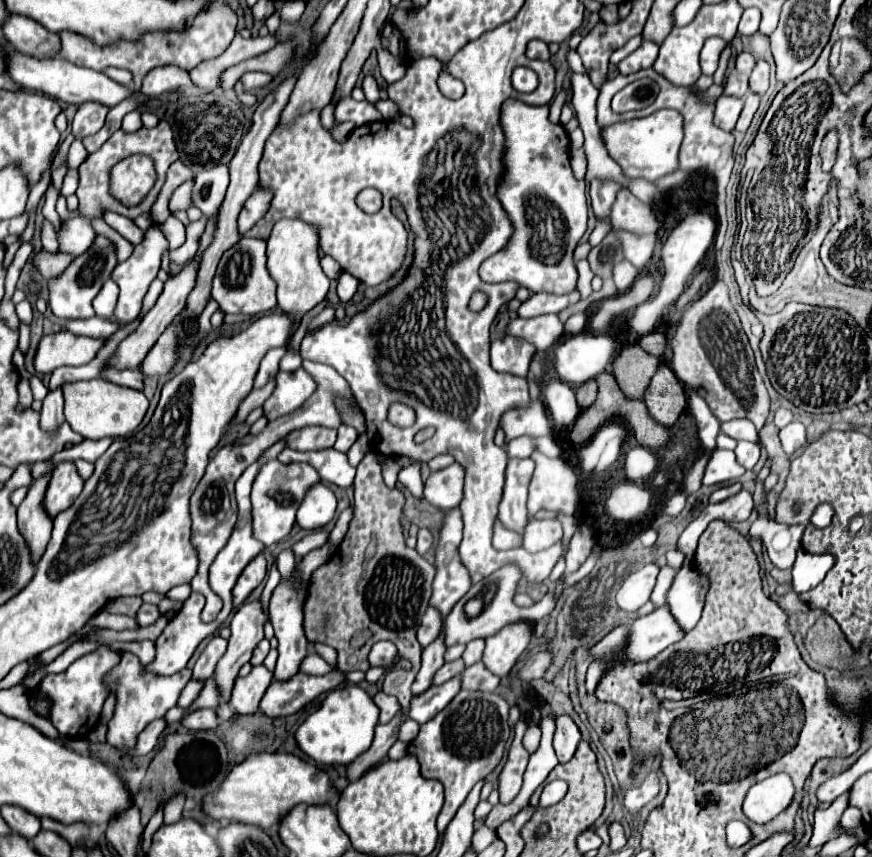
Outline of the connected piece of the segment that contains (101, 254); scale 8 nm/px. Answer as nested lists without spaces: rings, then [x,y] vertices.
[[[97,235],[93,245],[83,255],[77,255],[59,277],[49,279],[49,307],[53,315],[59,319],[85,319],[95,315],[95,311],[71,311],[71,305],[91,305],[91,301],[95,299],[103,283],[109,279],[115,265],[117,265],[115,245],[107,237]]]

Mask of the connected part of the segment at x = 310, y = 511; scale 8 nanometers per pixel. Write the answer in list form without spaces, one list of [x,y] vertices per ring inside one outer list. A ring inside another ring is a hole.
[[[317,483],[309,493],[307,499],[301,503],[297,511],[297,523],[301,529],[321,529],[334,517],[337,499],[325,485]]]

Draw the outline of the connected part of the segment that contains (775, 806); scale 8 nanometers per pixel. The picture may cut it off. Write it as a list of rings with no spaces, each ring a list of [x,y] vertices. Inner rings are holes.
[[[787,773],[771,775],[755,783],[743,803],[745,815],[755,823],[767,823],[785,811],[795,797],[795,787]]]

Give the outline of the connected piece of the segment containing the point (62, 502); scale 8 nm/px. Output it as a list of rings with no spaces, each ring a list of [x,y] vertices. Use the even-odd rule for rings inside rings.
[[[61,461],[51,477],[51,483],[47,487],[45,507],[51,517],[55,517],[59,511],[71,507],[71,503],[79,497],[83,489],[83,477],[77,473],[77,467],[73,461]]]

